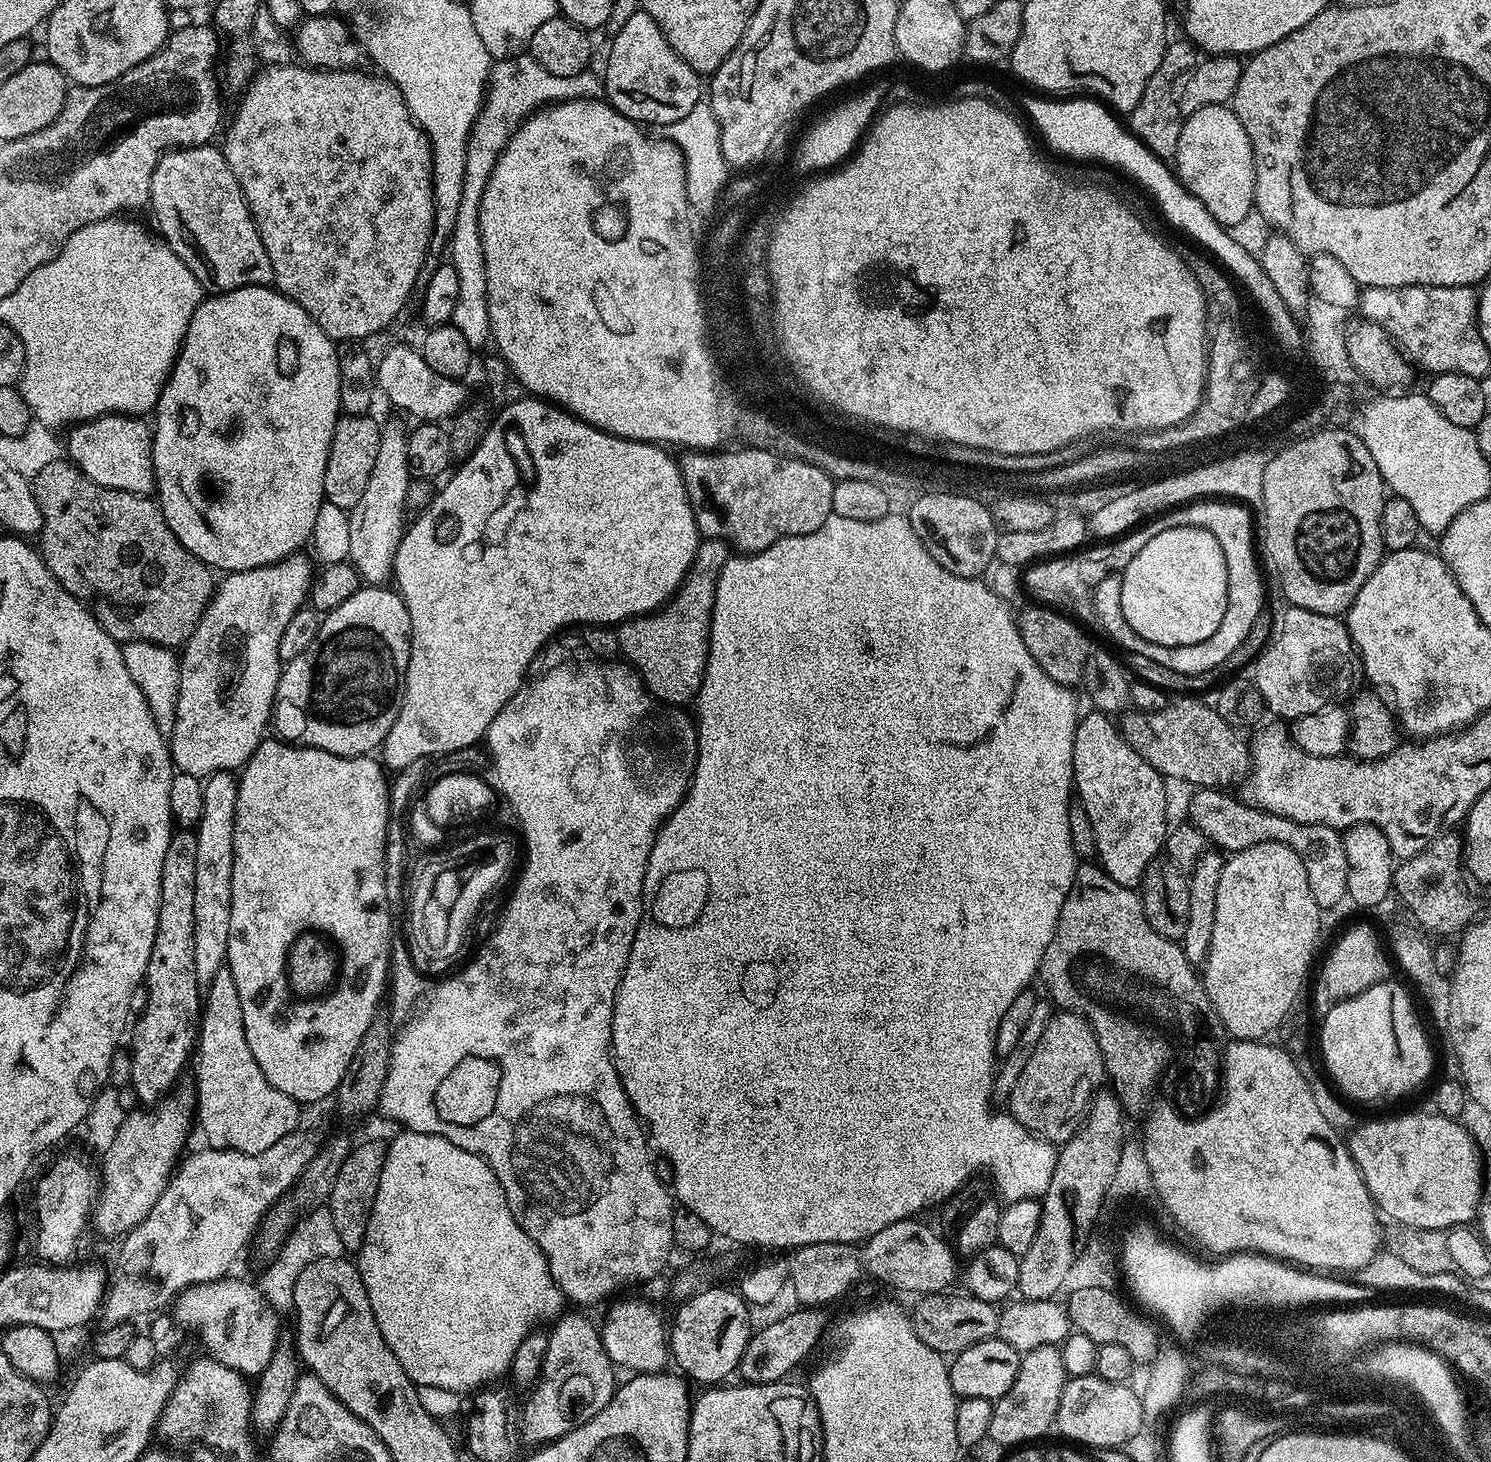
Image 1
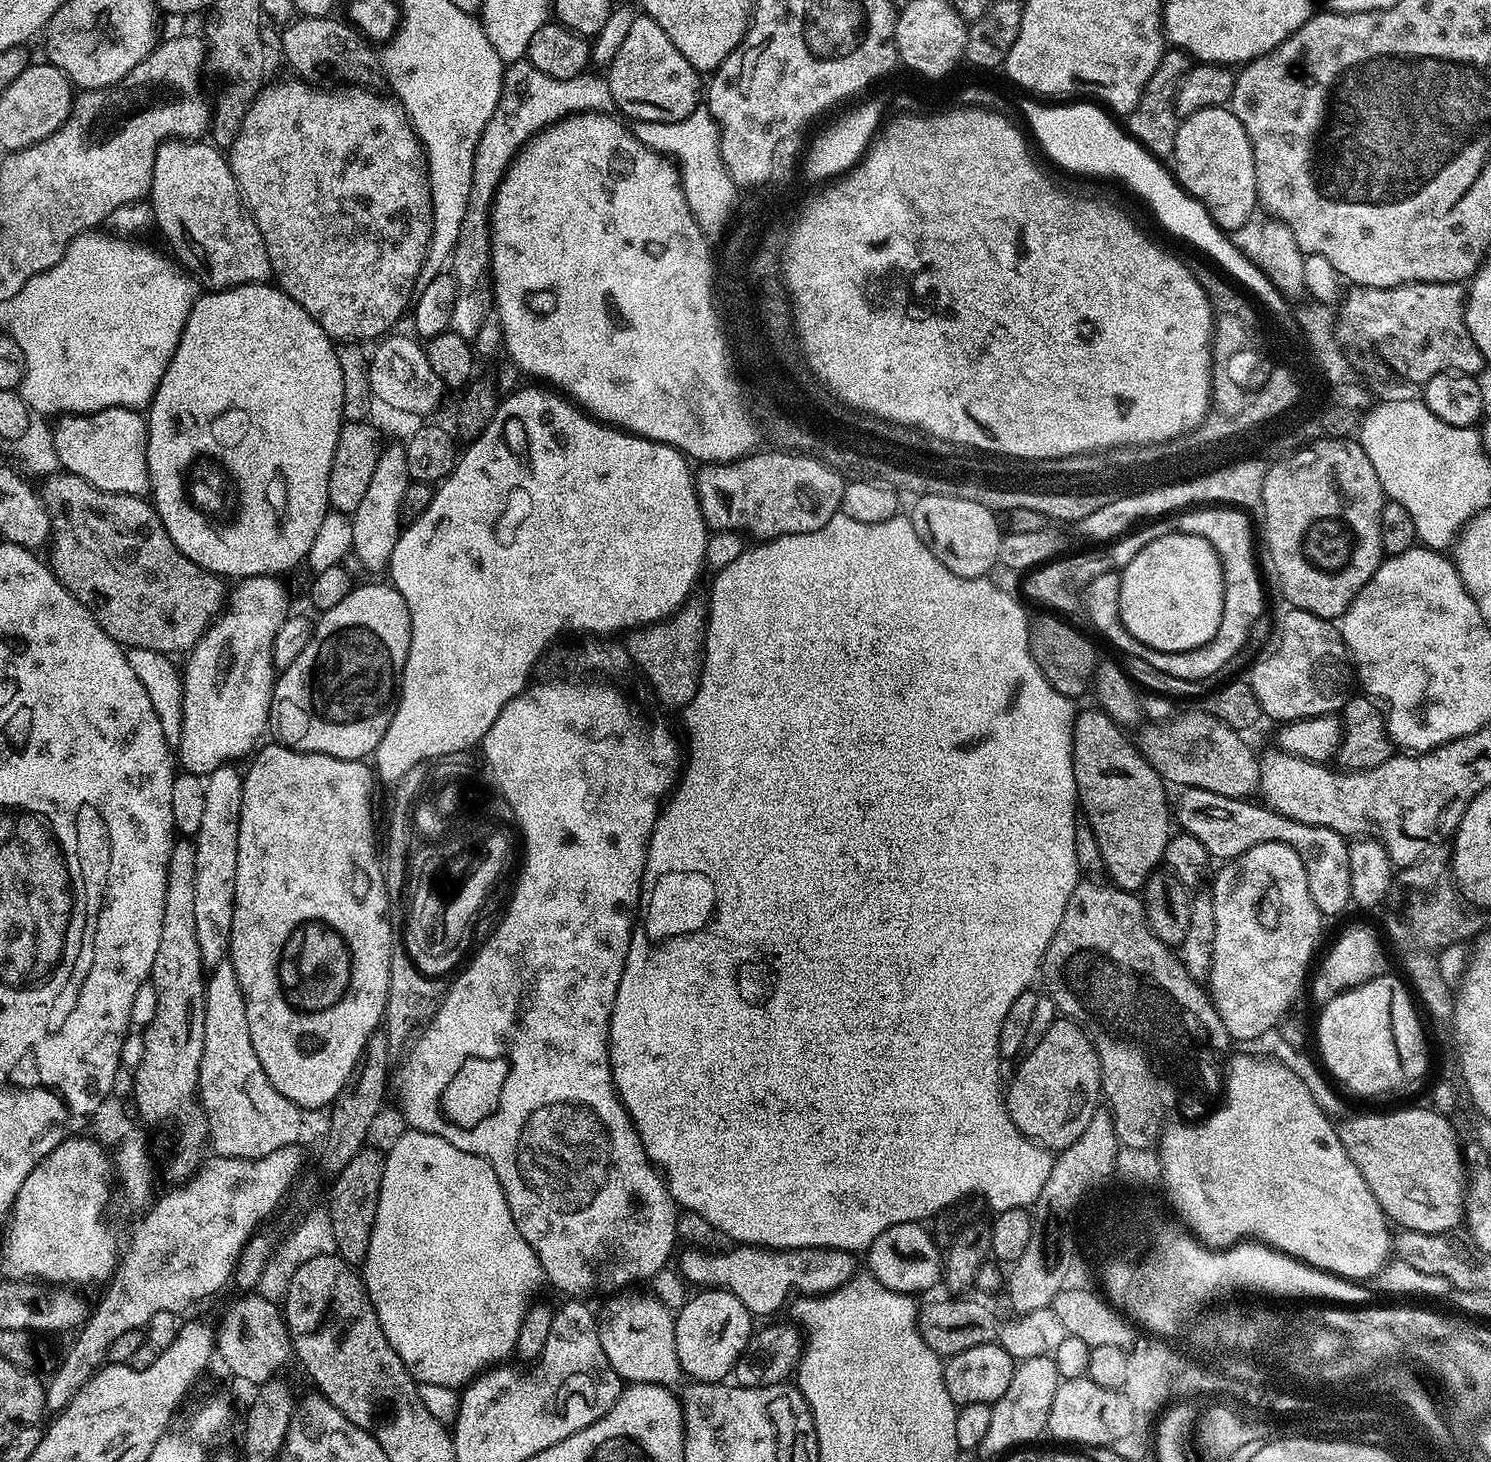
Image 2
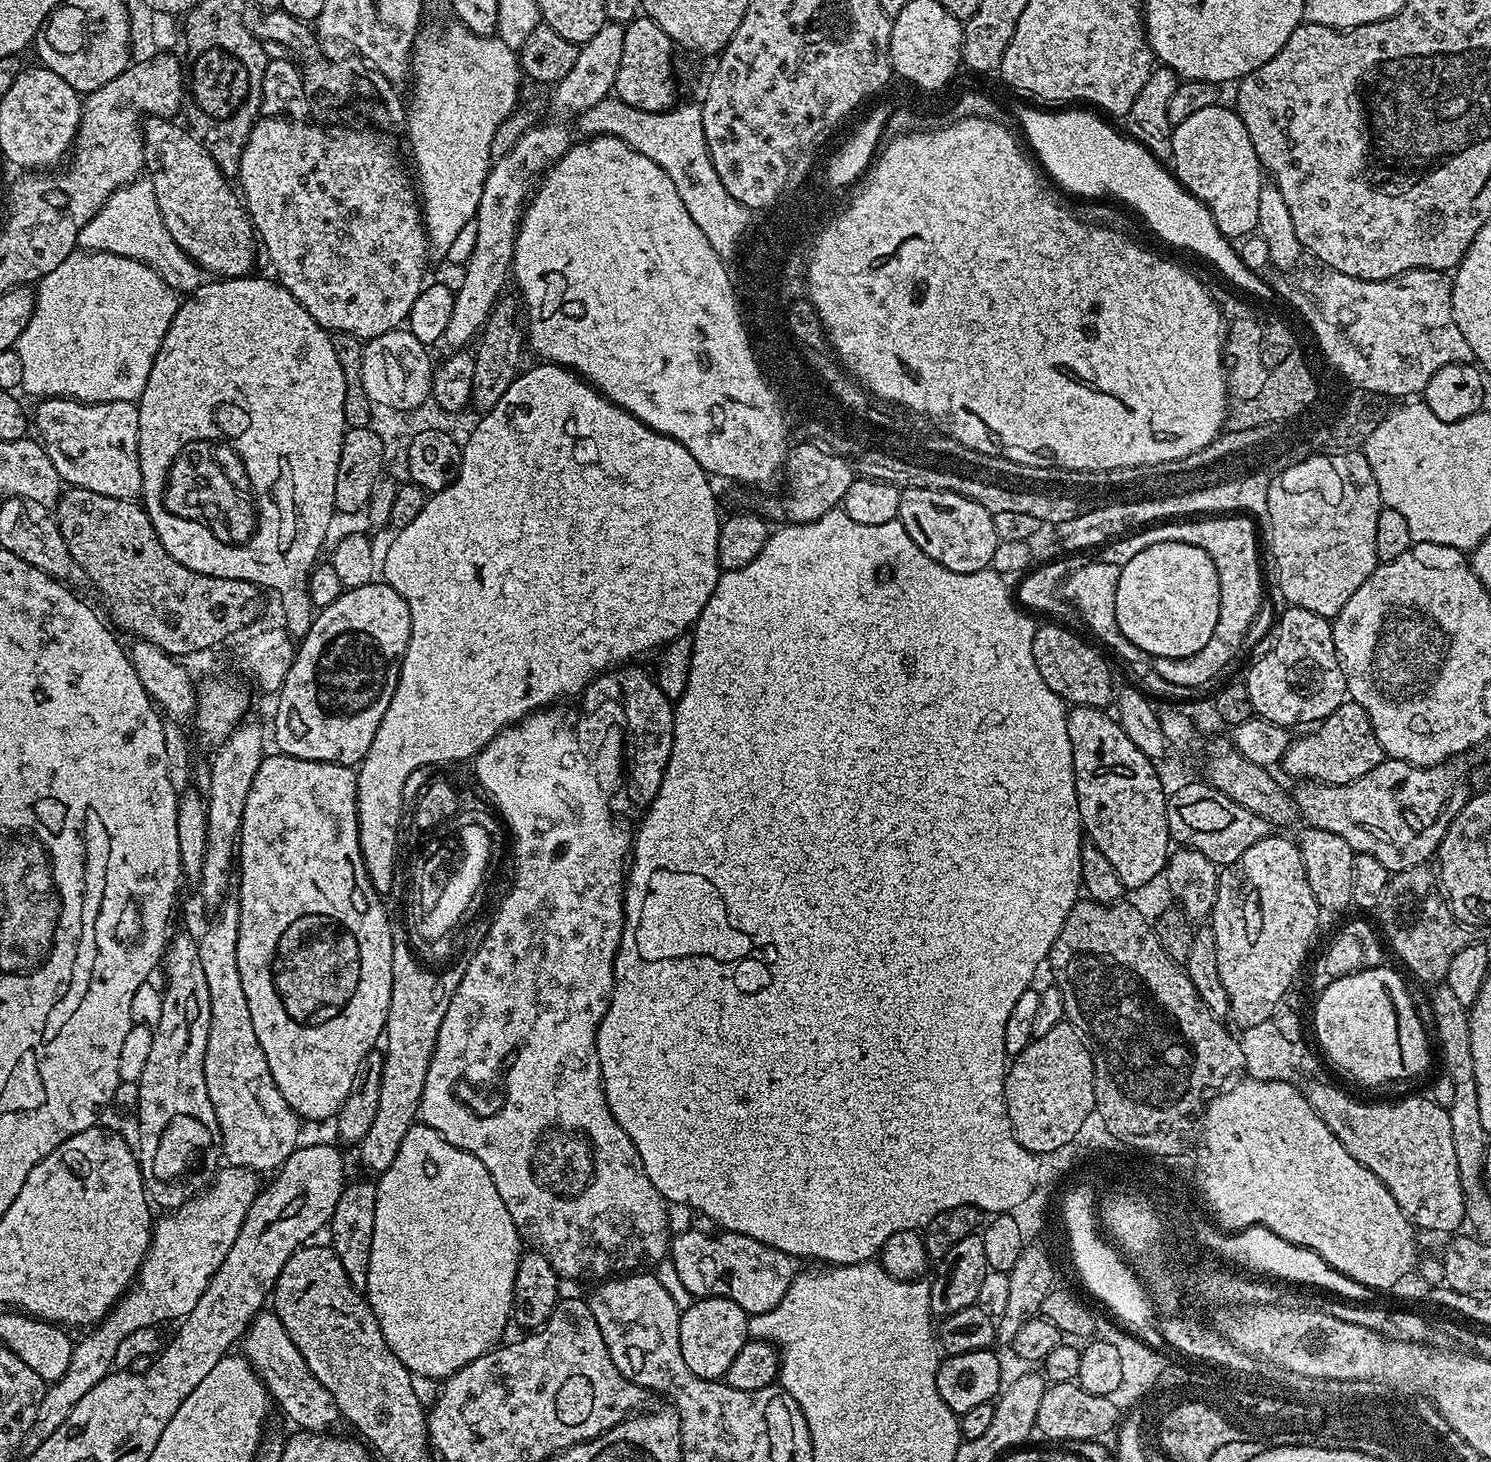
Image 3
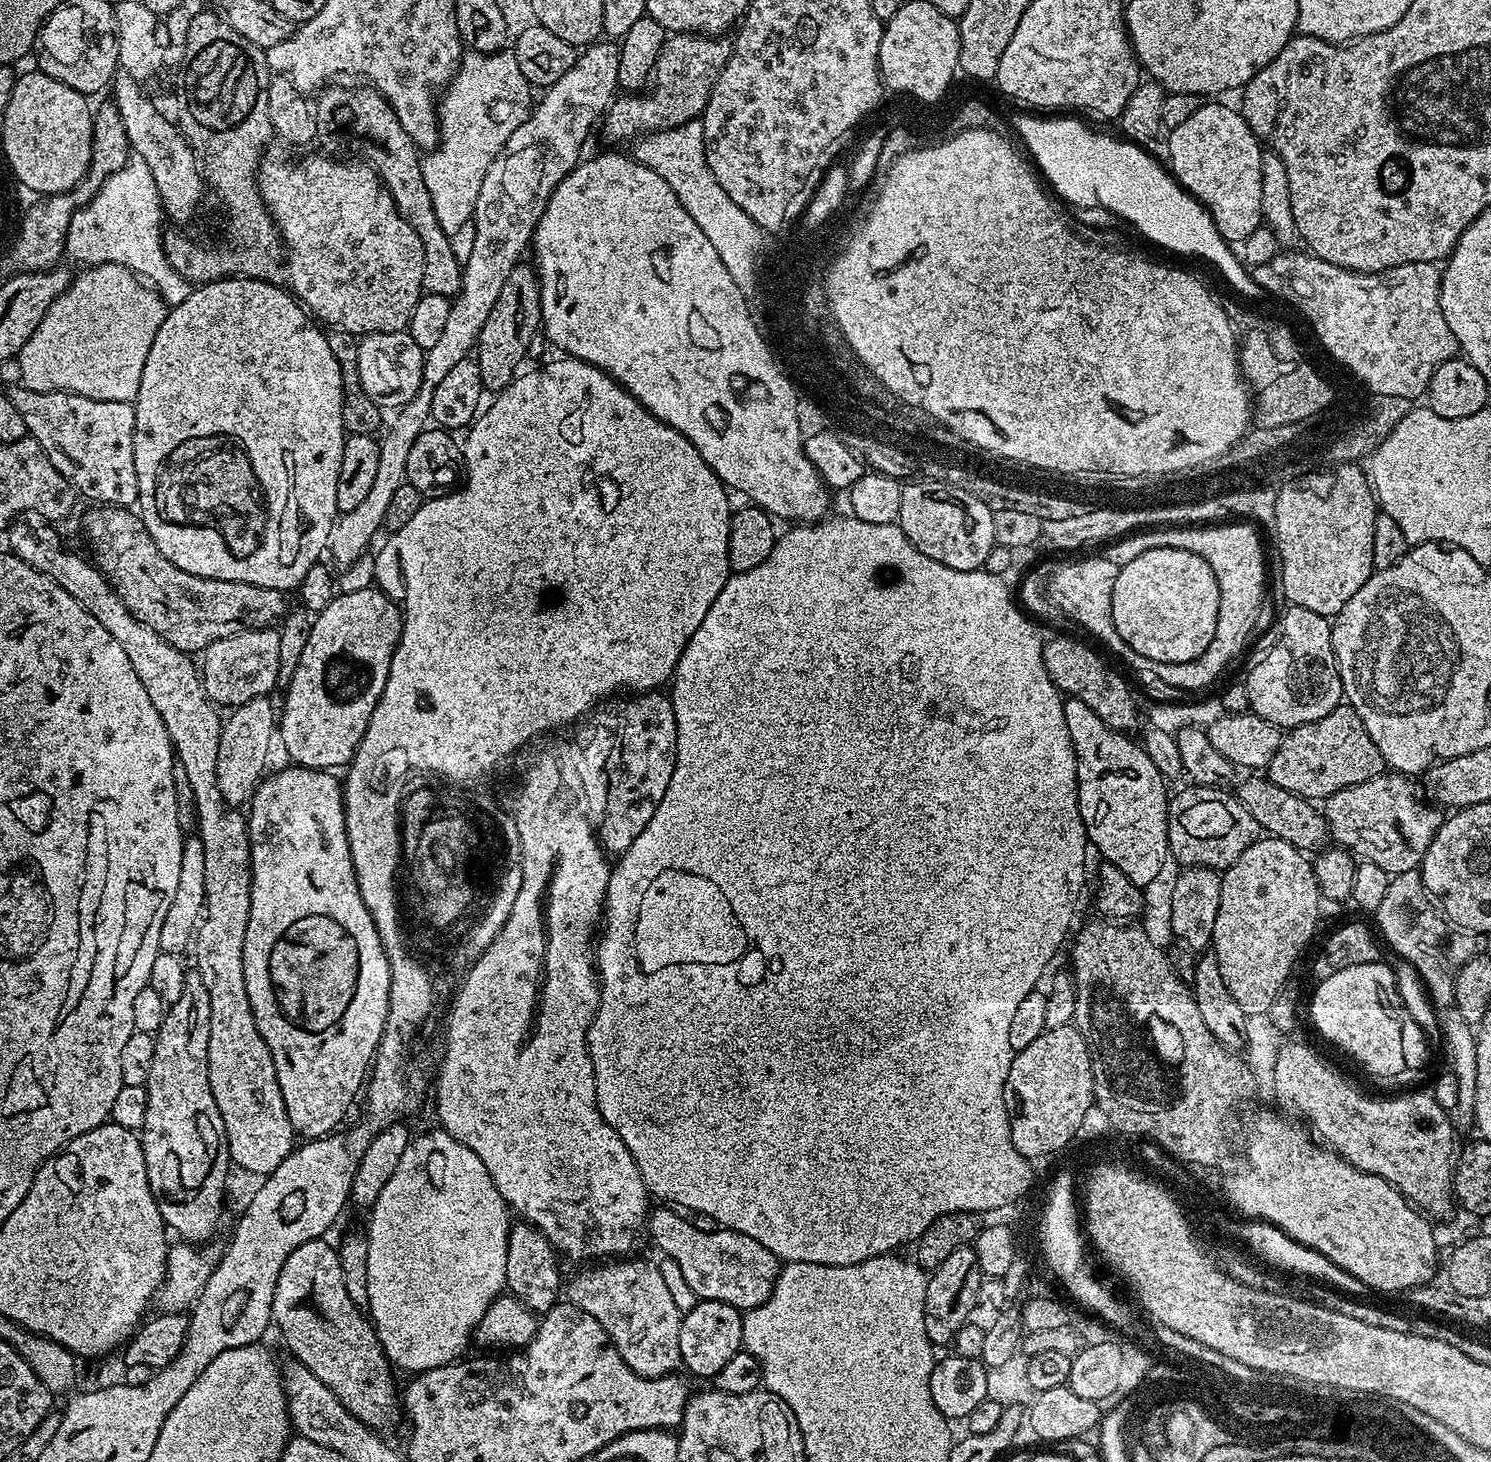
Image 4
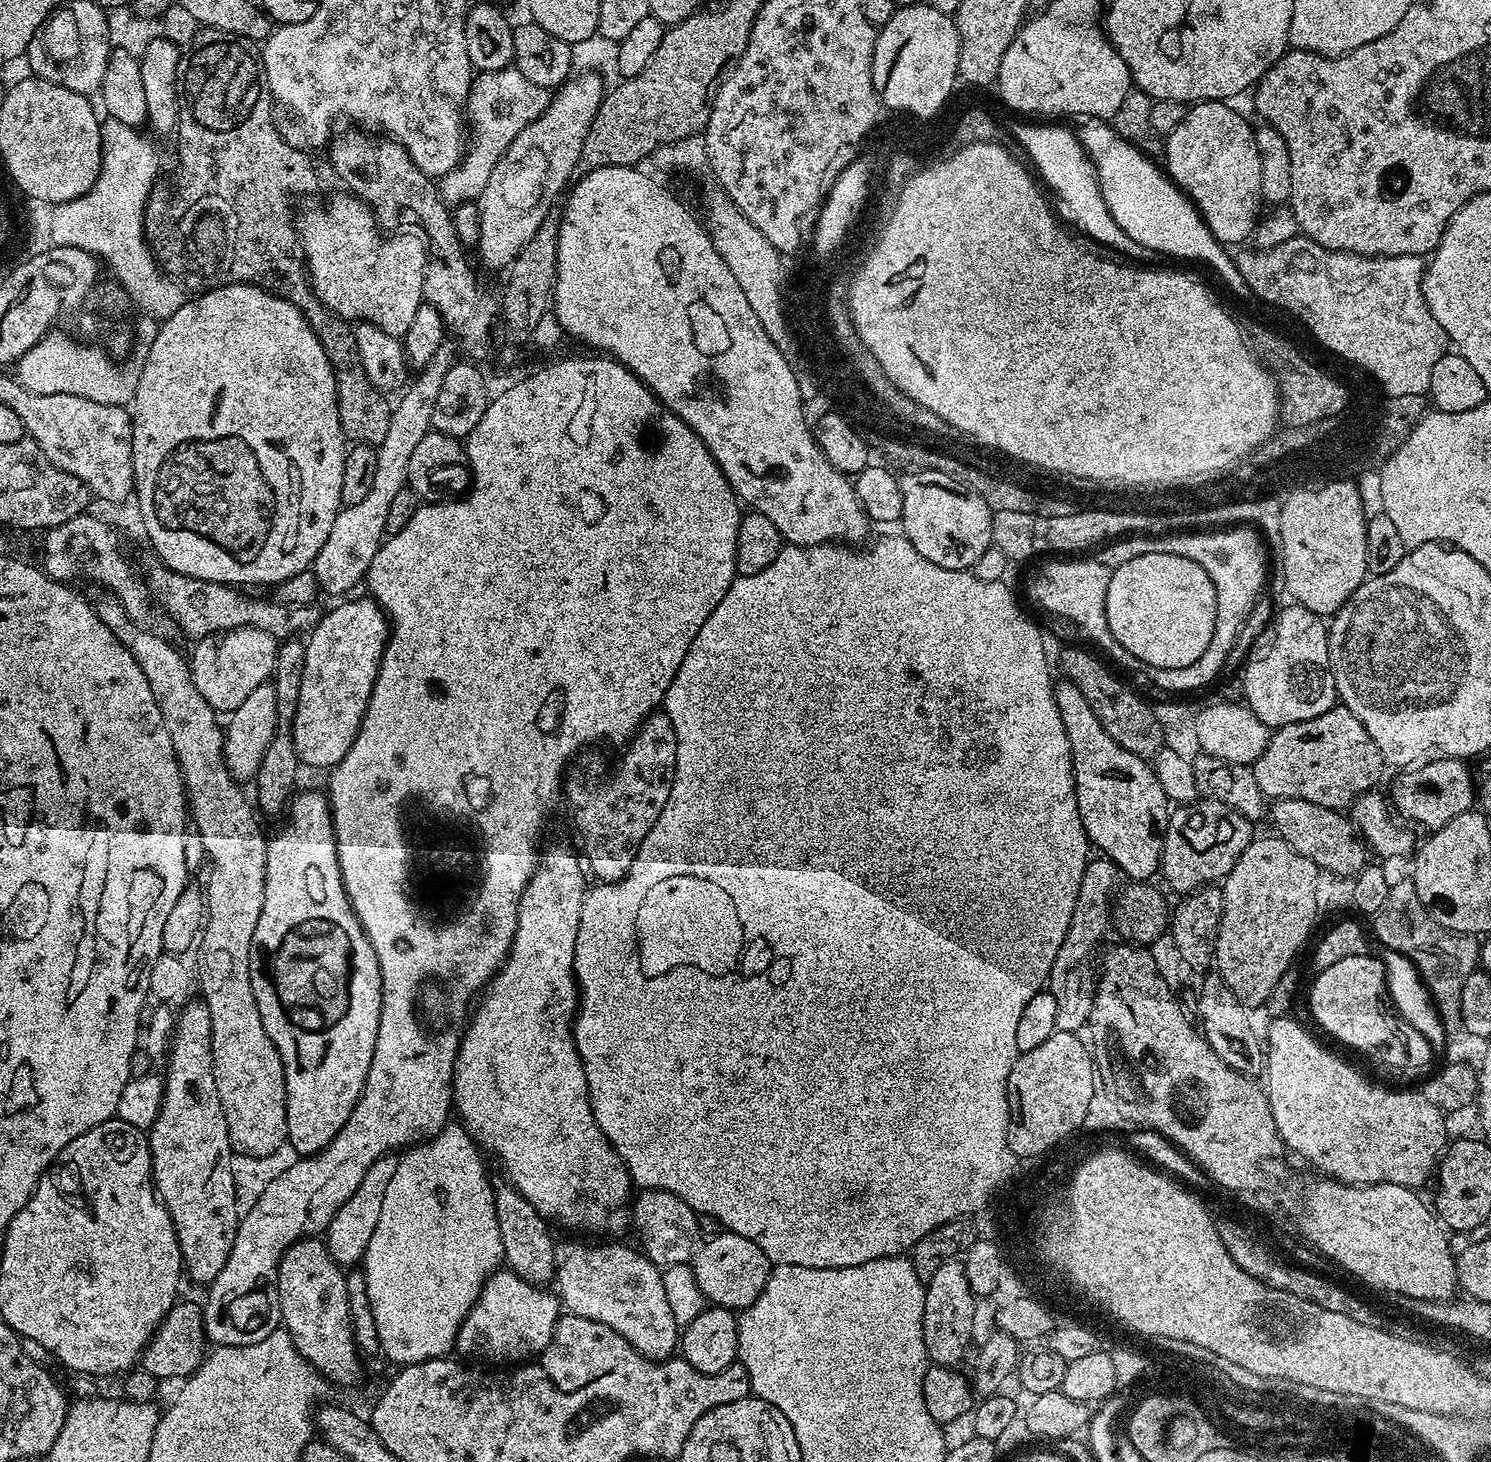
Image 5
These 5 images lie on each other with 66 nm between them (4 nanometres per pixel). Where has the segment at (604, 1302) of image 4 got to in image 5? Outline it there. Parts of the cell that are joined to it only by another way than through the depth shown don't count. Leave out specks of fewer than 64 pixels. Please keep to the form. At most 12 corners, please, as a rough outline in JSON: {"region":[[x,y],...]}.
{"region":[[561,1243],[571,1315],[639,1356],[677,1351],[661,1269],[624,1244]]}

